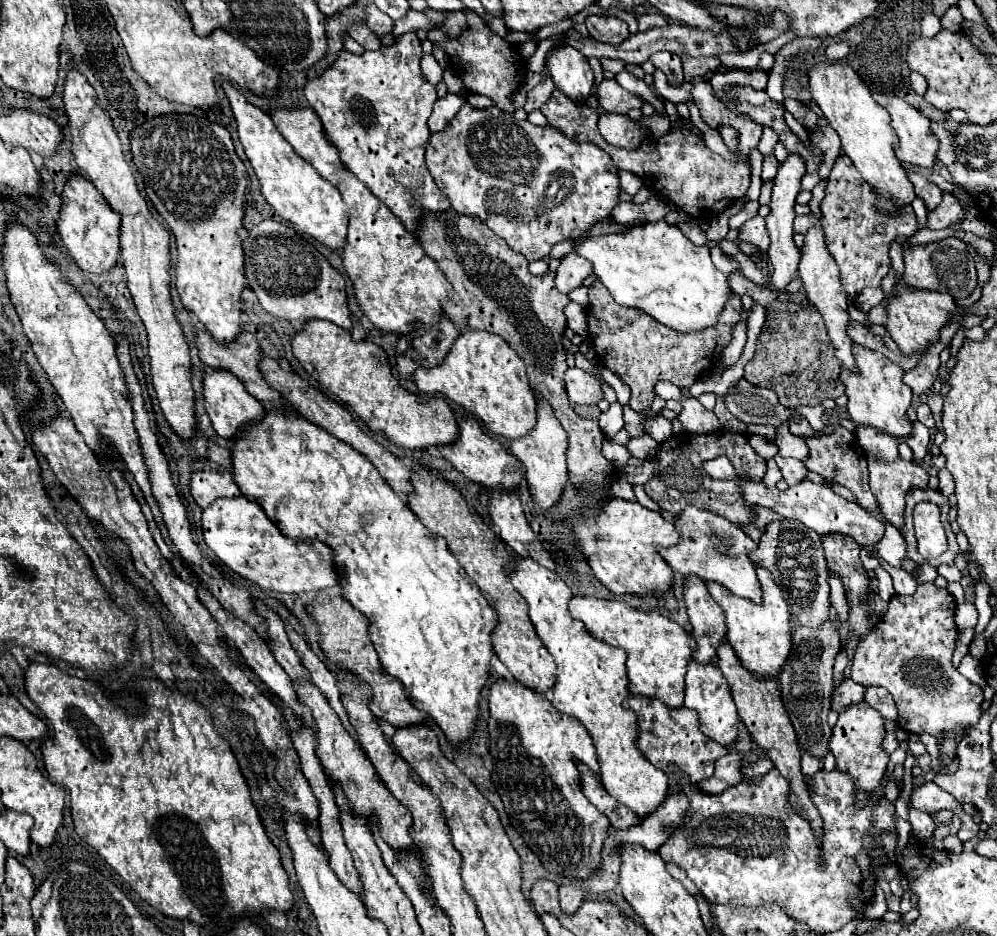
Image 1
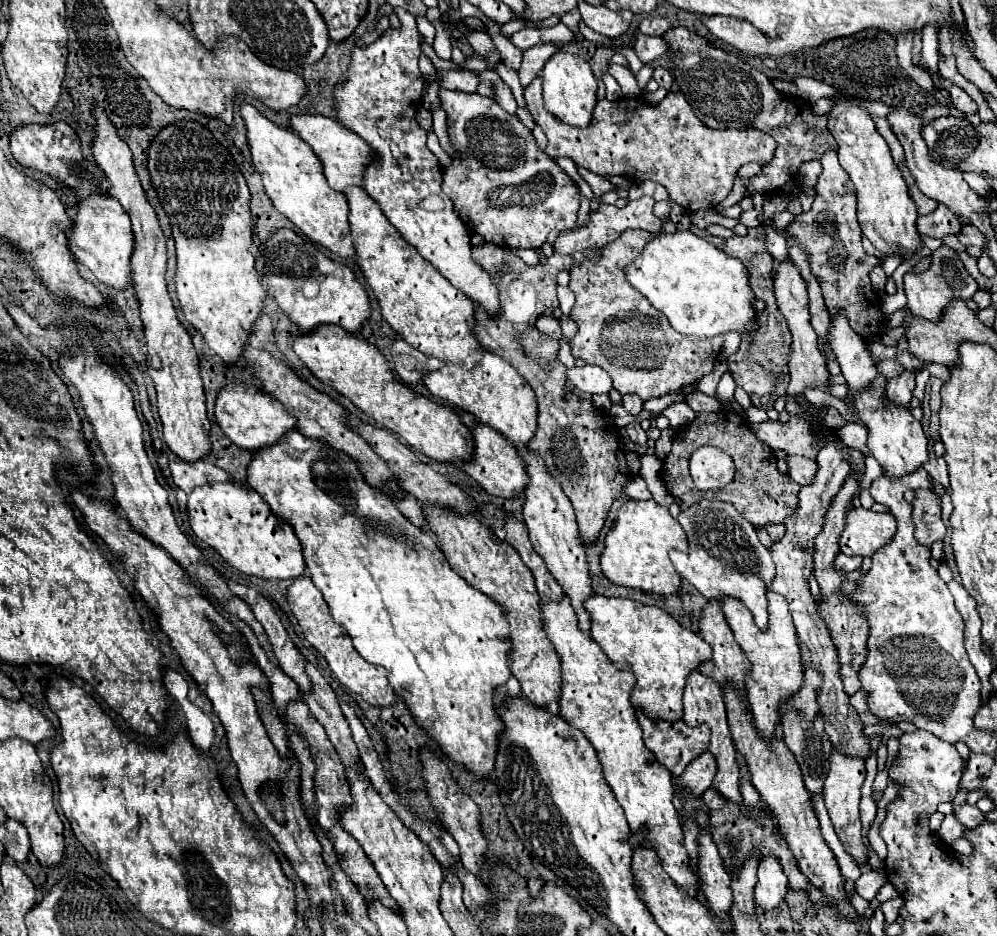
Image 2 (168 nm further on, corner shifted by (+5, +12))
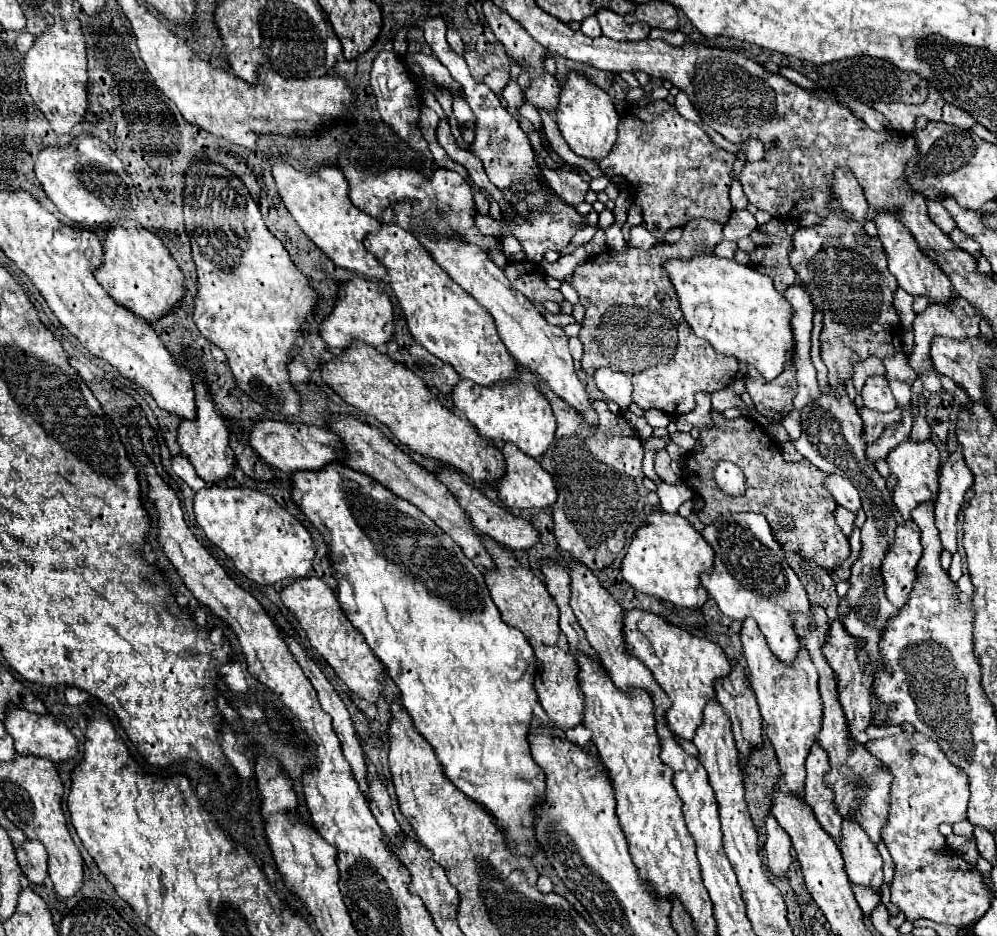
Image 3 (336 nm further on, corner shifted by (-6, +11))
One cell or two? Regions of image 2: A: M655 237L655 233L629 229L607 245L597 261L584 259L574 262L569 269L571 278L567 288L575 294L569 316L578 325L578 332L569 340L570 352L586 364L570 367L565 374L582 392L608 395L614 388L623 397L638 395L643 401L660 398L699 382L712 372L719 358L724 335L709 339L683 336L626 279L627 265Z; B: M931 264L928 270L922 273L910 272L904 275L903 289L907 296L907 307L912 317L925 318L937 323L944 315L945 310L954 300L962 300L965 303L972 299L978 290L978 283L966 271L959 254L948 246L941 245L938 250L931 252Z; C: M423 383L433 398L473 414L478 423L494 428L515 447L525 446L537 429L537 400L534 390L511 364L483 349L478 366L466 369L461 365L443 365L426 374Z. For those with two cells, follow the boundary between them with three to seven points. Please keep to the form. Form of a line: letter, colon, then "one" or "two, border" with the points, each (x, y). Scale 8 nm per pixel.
A: two, border (586, 364), (599, 365), (609, 375), (613, 387)
B: one
C: one

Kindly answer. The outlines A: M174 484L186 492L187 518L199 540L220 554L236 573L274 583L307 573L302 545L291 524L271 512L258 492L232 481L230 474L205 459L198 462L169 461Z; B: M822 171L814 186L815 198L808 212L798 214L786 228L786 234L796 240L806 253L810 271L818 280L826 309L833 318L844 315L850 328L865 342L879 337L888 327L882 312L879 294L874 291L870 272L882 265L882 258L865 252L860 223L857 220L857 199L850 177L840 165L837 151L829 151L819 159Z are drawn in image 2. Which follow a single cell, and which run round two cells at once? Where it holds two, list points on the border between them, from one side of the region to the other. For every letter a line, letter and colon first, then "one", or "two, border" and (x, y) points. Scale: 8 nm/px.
A: two, border (231, 481), (203, 483), (187, 495)
B: one

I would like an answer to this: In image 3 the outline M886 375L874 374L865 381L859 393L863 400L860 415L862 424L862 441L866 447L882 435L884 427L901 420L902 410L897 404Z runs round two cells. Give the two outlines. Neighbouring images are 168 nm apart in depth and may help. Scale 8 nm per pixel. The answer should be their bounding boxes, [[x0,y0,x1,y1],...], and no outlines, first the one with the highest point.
[[859,374,899,413],[860,407,902,447]]

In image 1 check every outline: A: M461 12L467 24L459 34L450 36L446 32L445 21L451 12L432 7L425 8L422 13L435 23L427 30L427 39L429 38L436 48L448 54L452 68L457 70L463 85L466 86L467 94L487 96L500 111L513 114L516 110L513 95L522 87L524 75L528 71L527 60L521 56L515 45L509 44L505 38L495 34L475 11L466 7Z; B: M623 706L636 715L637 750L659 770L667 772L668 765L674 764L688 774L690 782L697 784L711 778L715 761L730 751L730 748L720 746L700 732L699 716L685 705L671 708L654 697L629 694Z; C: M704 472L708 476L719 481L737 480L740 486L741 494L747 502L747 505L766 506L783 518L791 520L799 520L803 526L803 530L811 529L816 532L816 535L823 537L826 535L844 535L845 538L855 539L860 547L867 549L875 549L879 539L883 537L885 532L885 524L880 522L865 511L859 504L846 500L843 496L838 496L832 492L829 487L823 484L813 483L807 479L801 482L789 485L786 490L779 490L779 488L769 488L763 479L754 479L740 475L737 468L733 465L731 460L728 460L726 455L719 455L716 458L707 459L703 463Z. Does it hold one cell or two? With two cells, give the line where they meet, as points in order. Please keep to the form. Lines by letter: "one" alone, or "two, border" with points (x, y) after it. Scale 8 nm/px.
A: one
B: one
C: one

